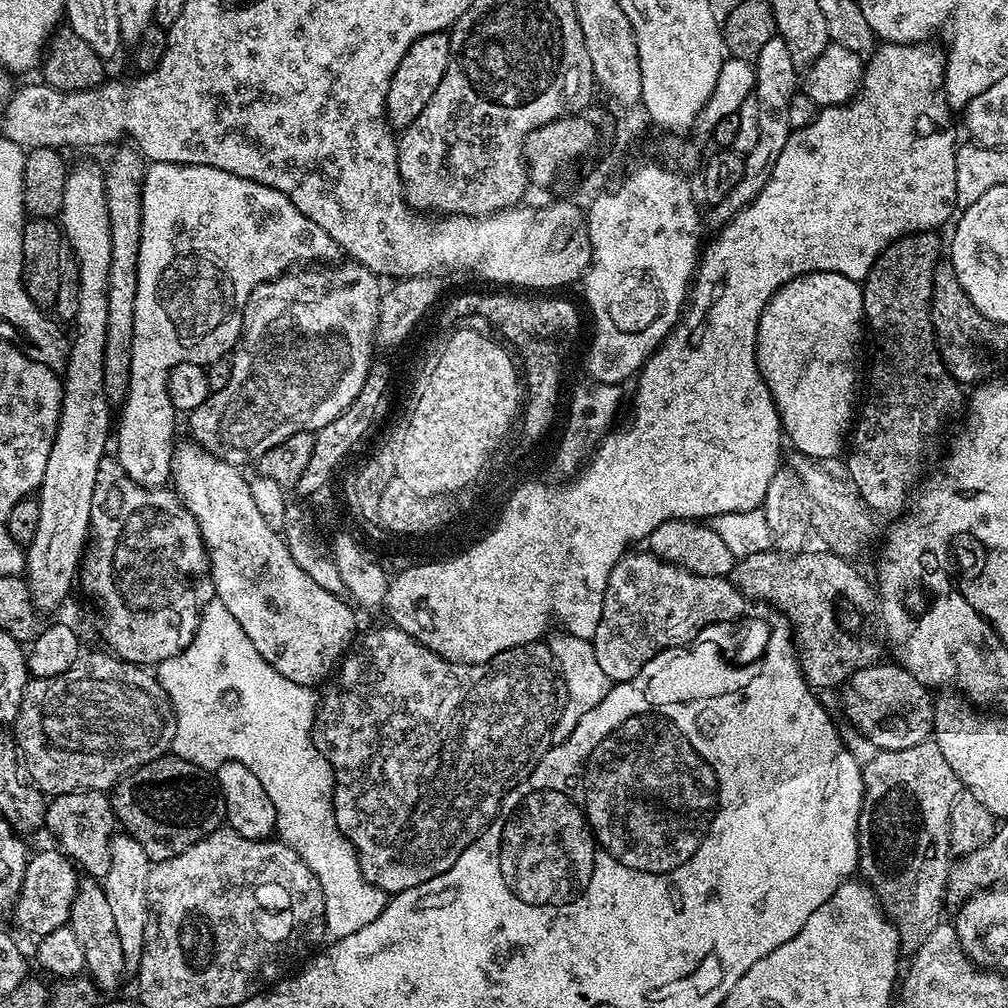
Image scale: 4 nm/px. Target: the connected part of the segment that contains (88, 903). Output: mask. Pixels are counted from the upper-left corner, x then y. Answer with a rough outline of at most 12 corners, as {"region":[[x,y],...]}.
{"region":[[96,878],[77,883],[68,924],[87,975],[112,994],[126,972],[122,941]]}

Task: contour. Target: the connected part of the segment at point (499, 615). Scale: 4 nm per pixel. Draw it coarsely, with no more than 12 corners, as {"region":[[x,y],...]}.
{"region":[[884,44],[707,245],[632,421],[390,580],[454,664],[591,640],[667,520],[763,505],[788,282],[953,219],[945,53]]}

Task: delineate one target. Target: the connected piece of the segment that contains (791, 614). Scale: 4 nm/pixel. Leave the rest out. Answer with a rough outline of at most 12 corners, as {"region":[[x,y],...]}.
{"region":[[827,550],[741,556],[730,579],[794,629],[813,690],[881,663],[878,592]]}

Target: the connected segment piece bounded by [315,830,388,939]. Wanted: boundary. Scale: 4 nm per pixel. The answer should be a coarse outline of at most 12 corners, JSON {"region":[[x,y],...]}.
{"region":[[353,844],[315,877],[331,939],[374,922],[388,894],[366,880]]}

